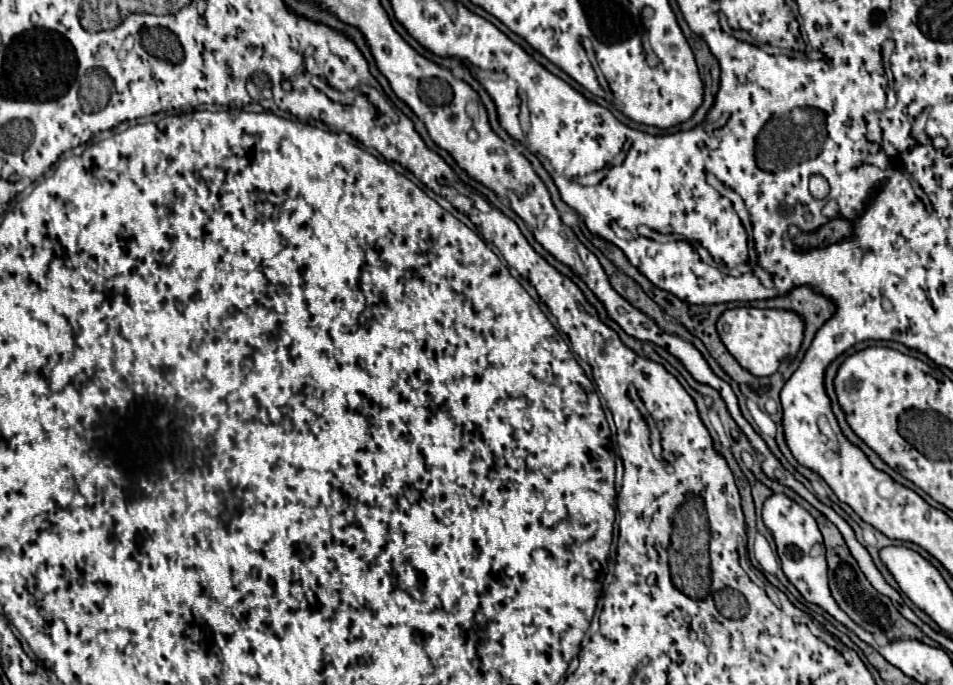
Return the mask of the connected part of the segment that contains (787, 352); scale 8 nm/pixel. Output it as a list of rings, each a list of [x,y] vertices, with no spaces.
[[[732,308],[718,320],[718,334],[728,352],[754,376],[772,376],[784,360],[792,360],[804,340],[804,318],[792,310]]]

